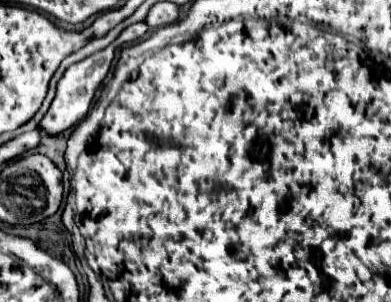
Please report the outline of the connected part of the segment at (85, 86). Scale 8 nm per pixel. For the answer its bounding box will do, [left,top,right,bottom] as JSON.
[40,22,150,134]

